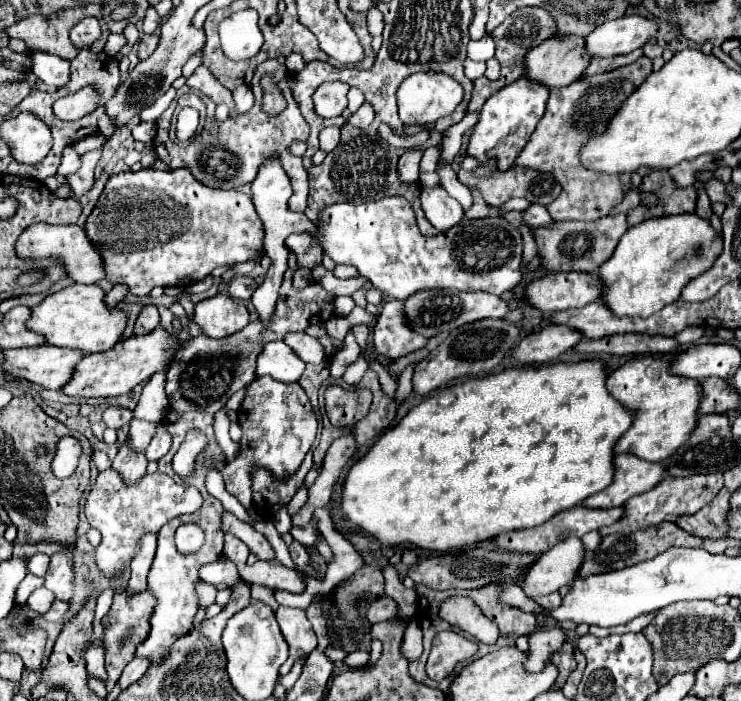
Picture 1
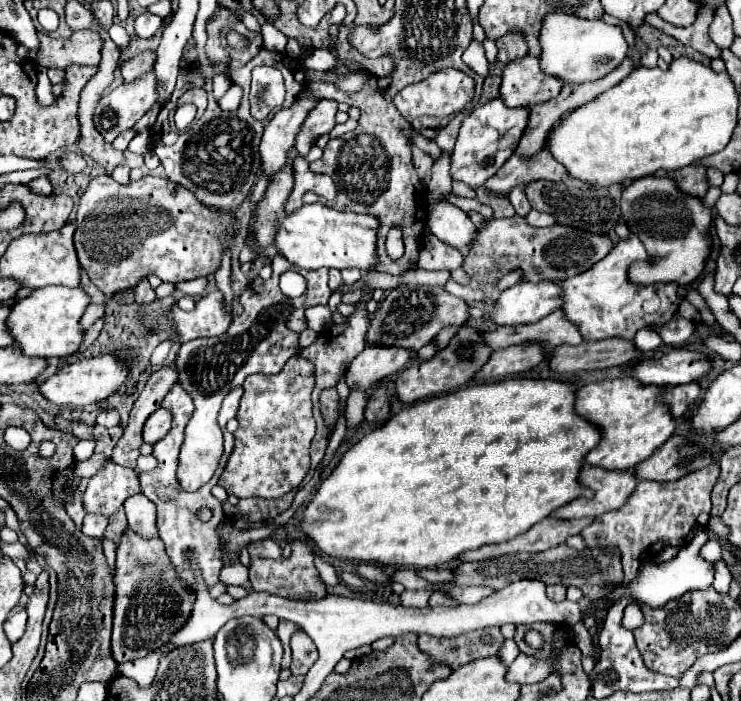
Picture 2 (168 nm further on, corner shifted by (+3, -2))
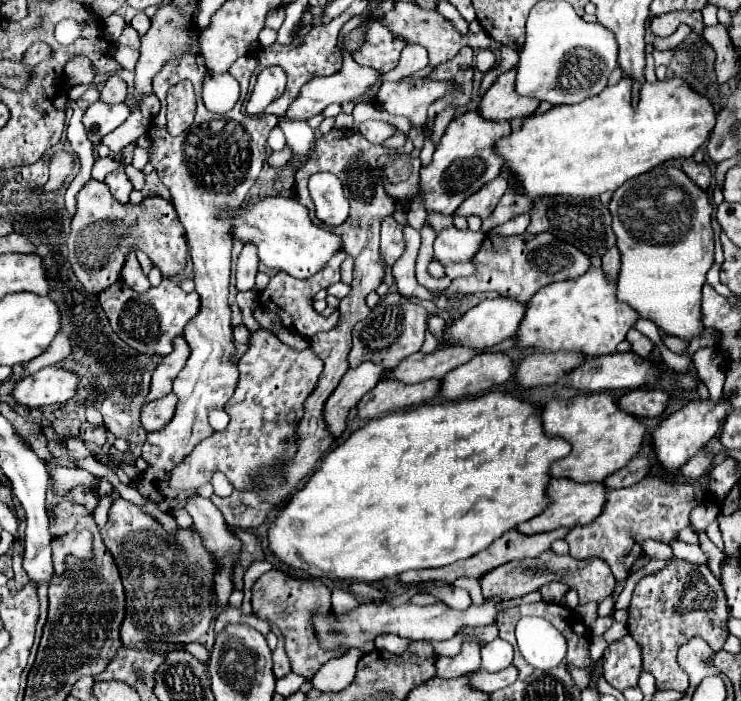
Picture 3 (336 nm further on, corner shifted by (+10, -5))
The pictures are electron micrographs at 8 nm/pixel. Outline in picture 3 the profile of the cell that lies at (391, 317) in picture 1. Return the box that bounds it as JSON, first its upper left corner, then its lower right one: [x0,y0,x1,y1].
[325,361,383,437]

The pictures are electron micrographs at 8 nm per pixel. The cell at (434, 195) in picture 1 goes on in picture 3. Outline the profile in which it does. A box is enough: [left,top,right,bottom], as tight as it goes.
[435,227,485,265]

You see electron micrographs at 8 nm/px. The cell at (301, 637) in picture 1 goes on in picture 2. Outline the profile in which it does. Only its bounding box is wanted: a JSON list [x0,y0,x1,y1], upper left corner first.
[276,620,298,668]

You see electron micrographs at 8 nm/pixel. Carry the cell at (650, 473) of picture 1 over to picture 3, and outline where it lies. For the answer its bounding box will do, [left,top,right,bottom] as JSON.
[517,479,609,535]

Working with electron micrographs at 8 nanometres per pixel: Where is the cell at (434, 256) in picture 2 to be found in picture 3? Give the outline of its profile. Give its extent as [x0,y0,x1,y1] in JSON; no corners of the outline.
[445,263,473,279]

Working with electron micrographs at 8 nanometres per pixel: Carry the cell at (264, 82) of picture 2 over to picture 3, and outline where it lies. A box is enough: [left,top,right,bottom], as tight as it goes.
[242,15,349,115]

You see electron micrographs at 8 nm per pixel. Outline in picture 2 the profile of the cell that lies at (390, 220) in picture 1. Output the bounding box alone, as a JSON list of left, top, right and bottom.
[274,202,378,270]

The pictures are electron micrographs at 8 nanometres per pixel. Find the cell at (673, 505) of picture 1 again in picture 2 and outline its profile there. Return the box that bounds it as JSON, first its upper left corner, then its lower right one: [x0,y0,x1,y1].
[580,464,718,582]

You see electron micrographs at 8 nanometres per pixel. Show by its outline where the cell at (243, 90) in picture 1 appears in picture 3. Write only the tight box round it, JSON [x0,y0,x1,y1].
[203,75,239,113]

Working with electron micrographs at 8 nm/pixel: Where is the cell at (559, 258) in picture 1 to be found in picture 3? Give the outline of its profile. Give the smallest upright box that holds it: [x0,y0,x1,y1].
[443,233,591,303]

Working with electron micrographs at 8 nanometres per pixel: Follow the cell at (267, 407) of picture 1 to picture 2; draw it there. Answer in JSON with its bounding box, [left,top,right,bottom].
[218,354,316,498]

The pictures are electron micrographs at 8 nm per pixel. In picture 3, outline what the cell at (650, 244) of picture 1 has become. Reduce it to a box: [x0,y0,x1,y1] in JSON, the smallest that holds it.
[517,267,641,355]

